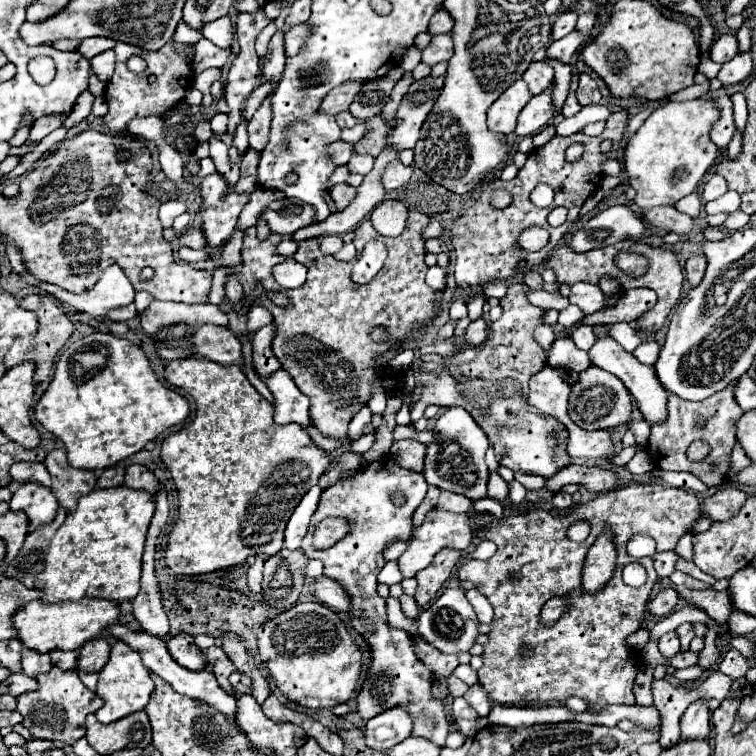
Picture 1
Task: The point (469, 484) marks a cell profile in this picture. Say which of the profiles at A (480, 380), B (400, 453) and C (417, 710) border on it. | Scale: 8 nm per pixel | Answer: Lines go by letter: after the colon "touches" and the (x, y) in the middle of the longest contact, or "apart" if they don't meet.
A: touches (472, 419)
B: touches (424, 458)
C: touches (424, 478)

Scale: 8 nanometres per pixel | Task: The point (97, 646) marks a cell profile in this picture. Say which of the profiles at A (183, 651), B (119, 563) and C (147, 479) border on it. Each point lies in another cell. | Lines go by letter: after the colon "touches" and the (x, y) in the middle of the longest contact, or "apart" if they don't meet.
A: apart
B: apart
C: apart

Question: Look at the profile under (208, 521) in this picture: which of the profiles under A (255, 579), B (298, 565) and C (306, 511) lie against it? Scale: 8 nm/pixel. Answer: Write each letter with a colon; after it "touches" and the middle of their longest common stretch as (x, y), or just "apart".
A: touches (257, 556)
B: touches (274, 554)
C: touches (292, 513)

